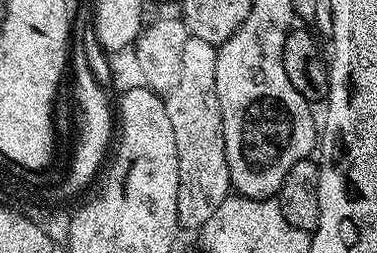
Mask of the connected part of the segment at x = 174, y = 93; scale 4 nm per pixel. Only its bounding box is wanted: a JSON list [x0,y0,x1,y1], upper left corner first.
[164,36,230,231]

